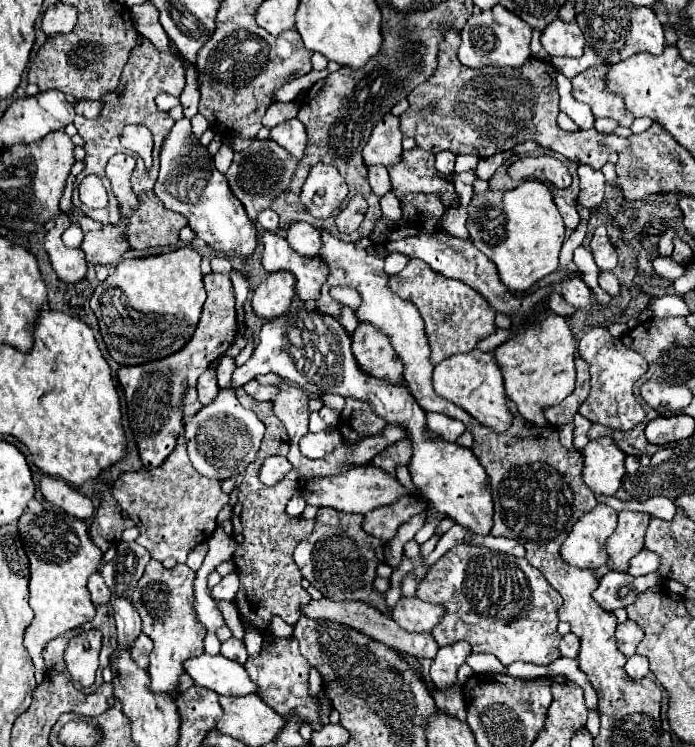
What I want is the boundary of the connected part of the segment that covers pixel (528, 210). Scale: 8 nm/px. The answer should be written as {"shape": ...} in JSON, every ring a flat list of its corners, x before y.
{"shape":[[538,180,522,182,518,188,512,188,510,192,500,192,500,190,488,188,484,194,474,194,468,204,466,228,470,232,474,246,494,262,502,284,512,292,524,292,540,278,558,270,558,254,560,254,560,248,566,238,566,234,564,234,566,228,564,228,562,216,554,204,554,198,552,198,548,186]]}

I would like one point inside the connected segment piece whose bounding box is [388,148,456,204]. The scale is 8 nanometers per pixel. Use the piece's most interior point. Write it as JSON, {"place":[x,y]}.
{"place":[415,172]}

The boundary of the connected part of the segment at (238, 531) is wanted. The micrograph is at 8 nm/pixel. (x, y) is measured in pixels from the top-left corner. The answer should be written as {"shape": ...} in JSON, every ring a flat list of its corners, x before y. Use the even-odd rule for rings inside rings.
{"shape":[[238,388,238,400,244,408,254,410,254,414,264,422,266,432,264,432,262,446,260,446,256,460,248,464,244,472,244,478,240,484,240,496,234,506,234,516,232,516,232,526,234,526,232,536,238,540,234,564,240,576,240,590,236,594,236,604,240,608,252,608,256,612,256,616,240,616,242,626,258,630,264,642,272,644,274,642,274,634,270,628,272,616,280,616,286,624,294,626,298,618,302,616,302,606,306,606,312,600,310,594,300,586,302,576,292,560,292,552,298,546,298,542,314,530,314,526,298,526,300,520,288,518,284,512,286,502,294,496,296,490,300,490,302,484,304,485,304,480,297,473,289,473,272,488,260,482,259,471,263,461,272,454,284,456,288,452,288,440,286,440,288,436,286,436,286,430,282,428,282,422,272,412,272,402,256,402,254,398,246,396,242,388]]}

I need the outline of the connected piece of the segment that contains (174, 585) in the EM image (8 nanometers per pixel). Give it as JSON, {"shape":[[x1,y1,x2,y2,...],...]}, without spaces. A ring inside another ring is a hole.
{"shape":[[150,560,132,594,134,608,142,618,142,632,154,642,148,666,154,692,168,692,172,696,178,696,176,684,182,674,182,660,204,654,202,640,206,630,202,628,202,624,198,624,198,618,194,618,192,582,194,570,186,568,186,564,178,564,176,568,166,570,160,562]]}

